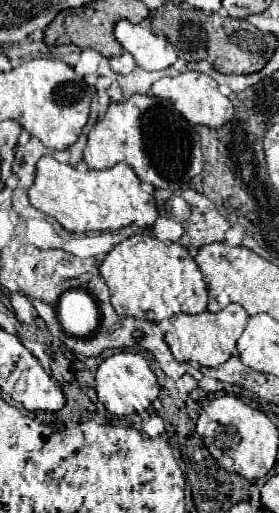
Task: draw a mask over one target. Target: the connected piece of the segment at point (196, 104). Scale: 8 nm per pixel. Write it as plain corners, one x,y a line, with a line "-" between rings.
187,71
187,73
179,73
177,77
165,77
161,81
157,81
151,87
151,93
155,97
161,99
169,99
175,109
191,123
191,125
205,125
205,127
221,127
225,125
231,117
233,117
233,105
231,101
219,93
217,81
205,73
197,73
197,71

